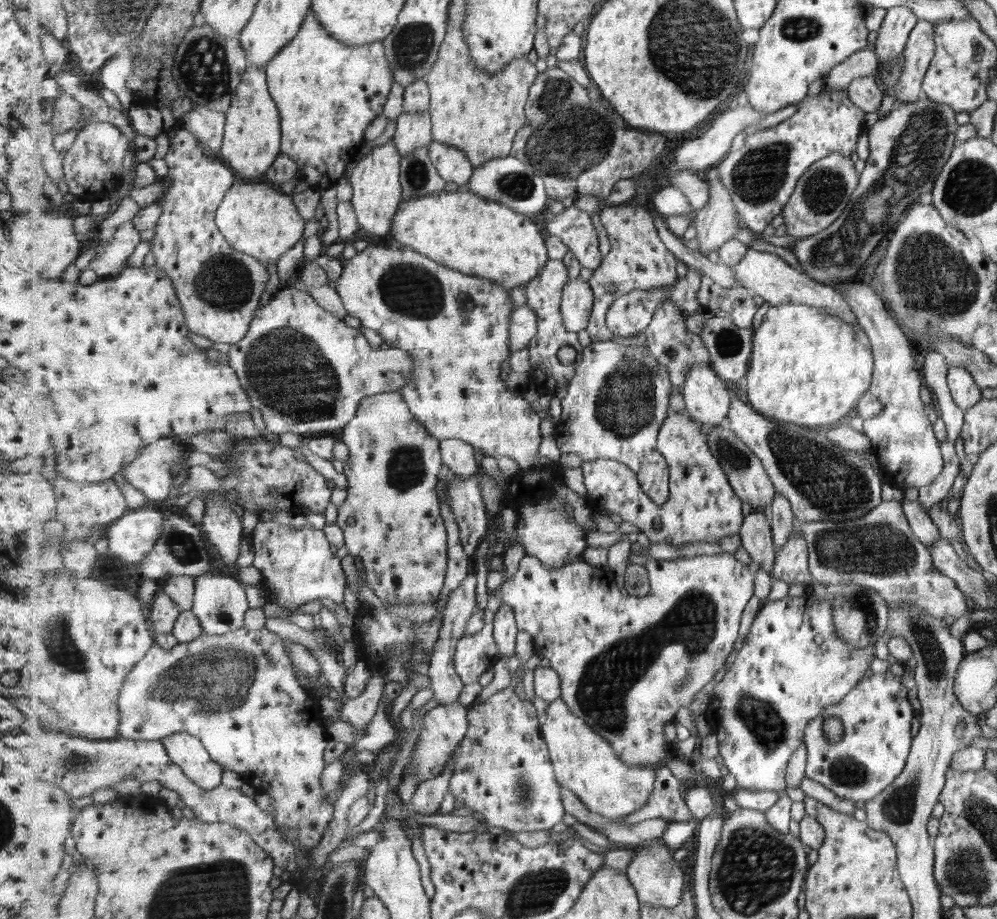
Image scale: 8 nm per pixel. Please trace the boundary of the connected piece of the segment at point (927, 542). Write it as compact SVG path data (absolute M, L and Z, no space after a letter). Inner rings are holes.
M901 499L900 504L912 533L925 547L933 546L940 536L935 523L931 521L931 517L919 506L917 501Z

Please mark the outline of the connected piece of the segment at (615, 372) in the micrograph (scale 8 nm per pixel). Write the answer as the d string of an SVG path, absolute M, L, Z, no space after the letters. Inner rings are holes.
M595 341L589 347L584 348L583 358L578 360L575 377L570 381L567 396L561 400L562 412L561 417L556 423L556 440L560 450L563 453L579 455L585 461L594 461L600 458L616 460L625 463L631 470L638 473L640 485L644 491L659 505L665 504L670 497L670 472L669 465L664 455L658 447L658 435L660 428L664 425L665 419L670 415L671 408L671 390L673 388L667 367L658 362L657 357L643 346L624 346L619 342L613 341Z

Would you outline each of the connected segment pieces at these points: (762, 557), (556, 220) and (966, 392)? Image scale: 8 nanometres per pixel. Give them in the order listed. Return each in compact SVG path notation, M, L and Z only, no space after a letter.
M752 511L745 517L743 528L740 532L741 545L748 551L754 563L758 563L759 568L767 570L773 576L773 566L777 556L777 548L774 544L770 515L760 511Z
M571 205L563 214L548 216L545 226L550 235L557 235L573 250L583 268L592 271L600 268L604 257L591 215Z
M949 367L946 371L946 385L953 402L964 412L981 399L980 388L962 367Z

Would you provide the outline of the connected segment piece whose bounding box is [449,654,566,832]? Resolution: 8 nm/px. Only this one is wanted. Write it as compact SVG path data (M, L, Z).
M517 654L509 658L507 668L512 676L512 683L483 702L475 700L468 707L469 732L451 760L455 763L450 781L450 791L455 797L458 809L463 812L481 813L485 822L497 831L535 832L549 831L553 826L561 824L566 811L561 801L561 784L557 781L556 771L552 763L549 748L539 726L537 710L526 698L521 700L515 692L514 684L518 682L517 672L521 668L521 659Z

